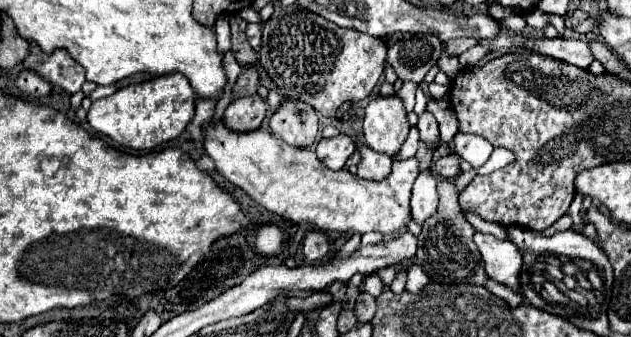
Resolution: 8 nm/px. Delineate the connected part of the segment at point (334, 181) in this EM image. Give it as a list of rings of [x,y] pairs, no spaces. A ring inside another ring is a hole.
[[[211,120],[203,128],[207,132],[205,152],[215,162],[217,172],[287,222],[307,224],[335,234],[379,232],[391,236],[411,220],[411,188],[421,172],[417,158],[395,160],[391,174],[375,182],[363,180],[345,168],[337,172],[329,170],[319,162],[313,148],[293,148],[267,130],[231,132],[221,122],[211,126]]]

